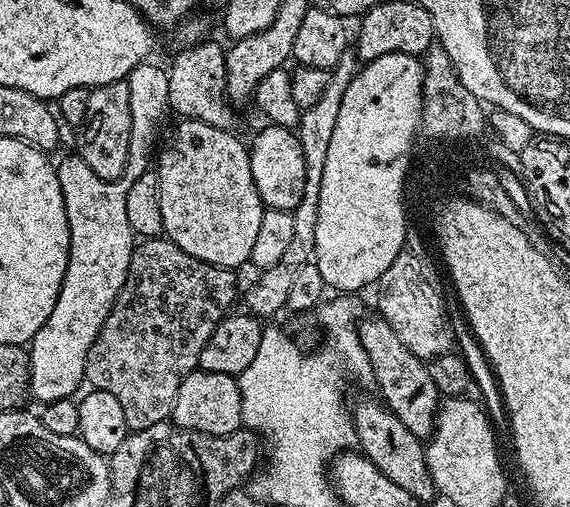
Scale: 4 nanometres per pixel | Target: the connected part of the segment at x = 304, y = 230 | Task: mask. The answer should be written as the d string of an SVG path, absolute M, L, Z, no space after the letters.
M349 52L338 60L338 64L330 72L330 84L326 84L326 92L315 104L310 104L300 115L300 125L295 127L298 140L302 144L302 156L306 156L306 188L302 188L302 200L298 200L294 216L294 237L286 248L282 260L274 264L274 268L259 271L256 283L248 290L244 302L249 311L261 320L268 320L271 314L282 311L288 305L290 287L294 281L298 268L302 264L313 261L316 249L314 248L314 228L318 228L318 192L322 188L322 168L326 164L326 151L330 149L330 135L334 133L334 124L338 120L338 108L342 108L342 96L346 96L346 88L350 88L350 80L358 69L358 59L355 53Z

